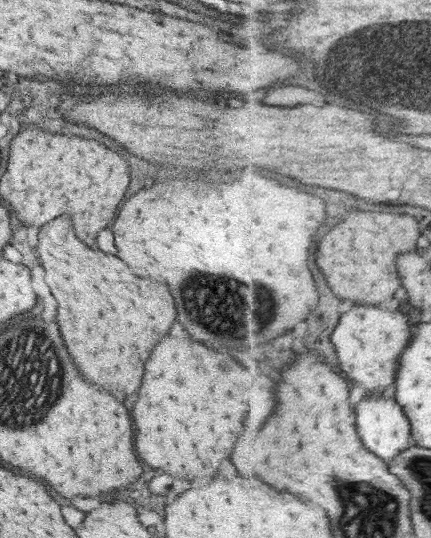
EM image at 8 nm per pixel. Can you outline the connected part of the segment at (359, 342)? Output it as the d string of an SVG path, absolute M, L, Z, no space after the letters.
M355 305L342 316L343 321L332 335L338 360L348 377L362 386L366 395L394 391L398 383L402 357L413 339L409 317L403 311L387 311L381 305Z

